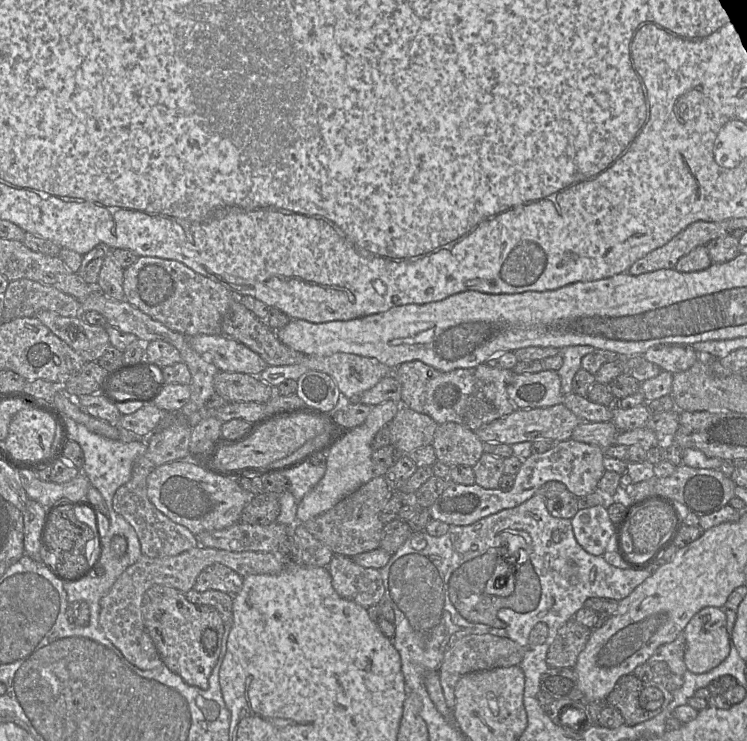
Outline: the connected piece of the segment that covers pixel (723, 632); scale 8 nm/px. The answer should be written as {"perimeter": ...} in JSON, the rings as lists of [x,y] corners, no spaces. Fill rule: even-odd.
{"perimeter":[[[712,606],[701,609],[691,618],[683,631],[687,670],[703,674],[729,656],[731,637],[726,622],[725,609]]]}

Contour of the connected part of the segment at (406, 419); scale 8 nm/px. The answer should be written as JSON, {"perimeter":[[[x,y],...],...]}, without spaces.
{"perimeter":[[[404,405],[400,406],[397,414],[388,425],[391,445],[403,455],[432,445],[434,433],[439,426],[428,415],[418,413]]]}

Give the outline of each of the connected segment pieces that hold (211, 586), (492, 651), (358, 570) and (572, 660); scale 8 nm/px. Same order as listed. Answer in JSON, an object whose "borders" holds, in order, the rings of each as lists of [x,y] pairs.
{"borders":[[[[212,564],[198,575],[193,589],[199,592],[219,590],[235,596],[242,588],[243,577],[223,564]]],[[[468,634],[455,641],[445,653],[439,670],[440,684],[447,706],[450,709],[455,706],[455,686],[461,676],[470,672],[519,665],[524,652],[523,647],[510,638],[493,634]]],[[[333,554],[327,568],[333,588],[340,597],[366,609],[385,599],[380,570],[362,567],[351,557],[341,554]]],[[[570,619],[557,632],[549,646],[546,662],[550,668],[574,668],[593,629]]]]}

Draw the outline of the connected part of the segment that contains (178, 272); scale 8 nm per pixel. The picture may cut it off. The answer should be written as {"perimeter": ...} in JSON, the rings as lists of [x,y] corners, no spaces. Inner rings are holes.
{"perimeter":[[[140,256],[134,264],[124,269],[123,291],[128,303],[137,307],[152,319],[161,322],[170,330],[185,336],[222,335],[222,317],[233,299],[233,293],[225,286],[195,272],[183,263],[177,260],[150,256]]]}

